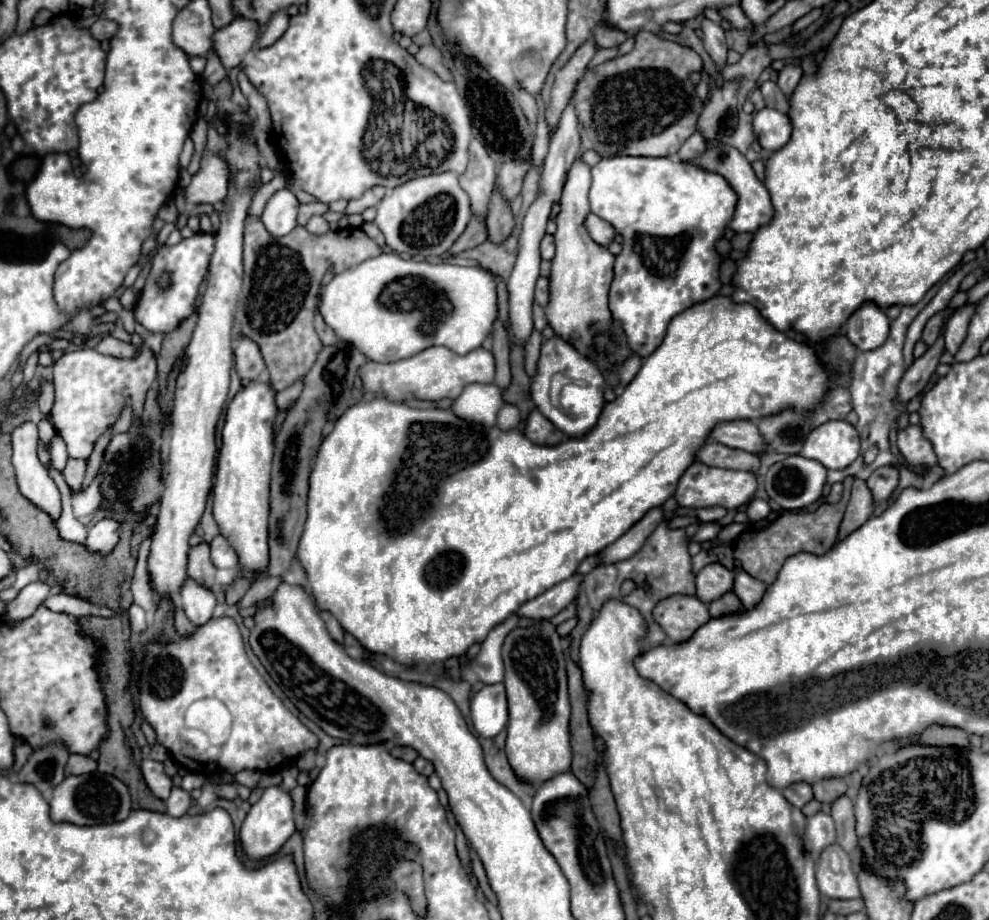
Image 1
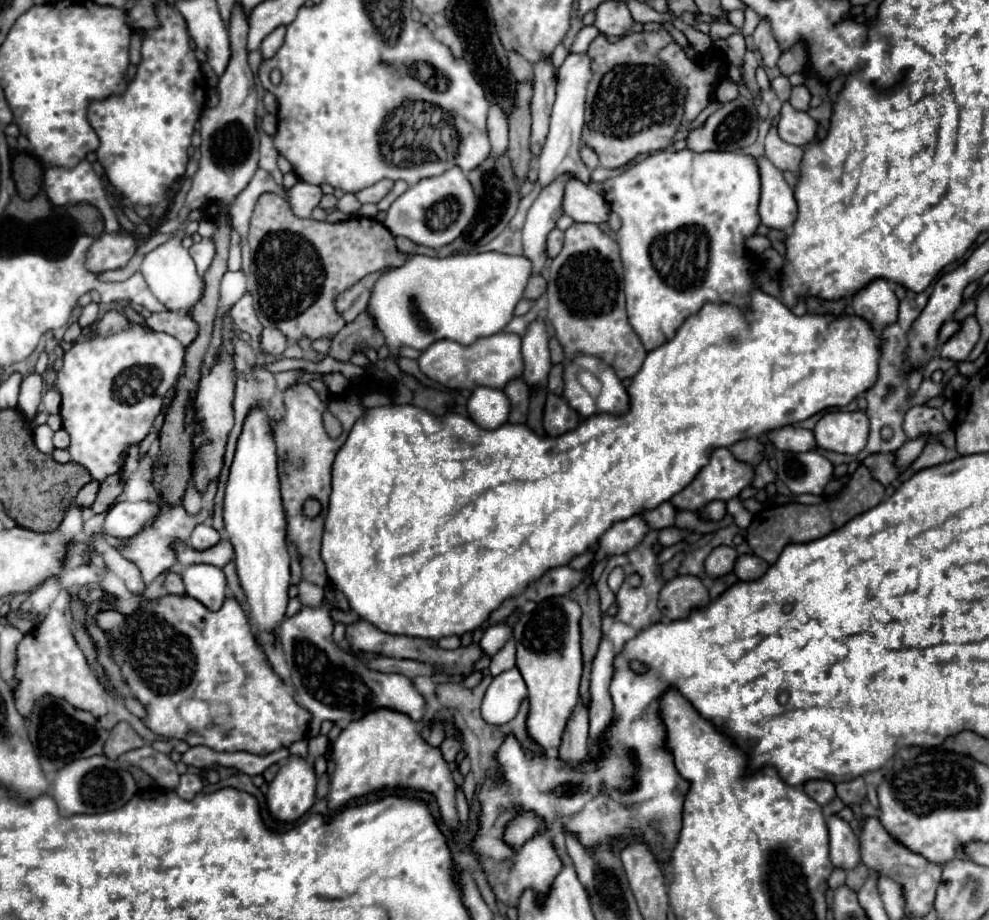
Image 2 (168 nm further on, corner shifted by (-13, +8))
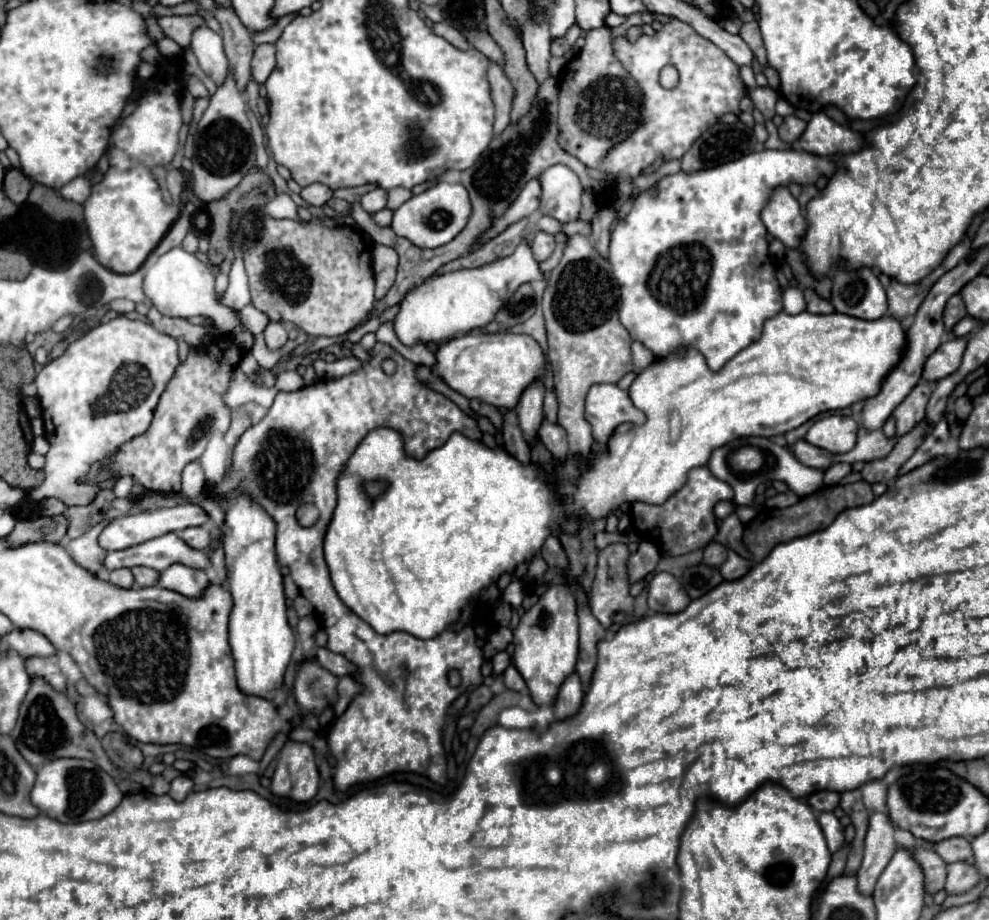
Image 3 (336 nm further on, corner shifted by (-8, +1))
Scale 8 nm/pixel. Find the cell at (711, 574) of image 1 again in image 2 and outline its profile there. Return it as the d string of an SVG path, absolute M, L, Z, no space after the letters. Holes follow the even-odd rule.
M719 545L711 551L711 555L707 557L705 561L705 569L711 577L721 577L729 571L733 571L733 565L735 565L735 559L737 559L737 551L733 547L727 547L727 545Z

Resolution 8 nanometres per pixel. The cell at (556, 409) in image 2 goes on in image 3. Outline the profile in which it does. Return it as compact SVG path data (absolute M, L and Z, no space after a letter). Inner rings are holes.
M544 420L542 426L540 426L540 430L538 430L538 436L544 442L544 446L552 452L554 458L558 458L558 460L564 460L566 458L566 454L568 454L566 430L562 430L560 424L554 424L554 422Z

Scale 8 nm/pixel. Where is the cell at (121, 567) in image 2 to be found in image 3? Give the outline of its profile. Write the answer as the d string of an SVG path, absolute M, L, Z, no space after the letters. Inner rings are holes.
M120 568L120 570L110 572L110 582L114 586L120 586L120 588L132 588L134 576L132 576L132 572L128 568Z

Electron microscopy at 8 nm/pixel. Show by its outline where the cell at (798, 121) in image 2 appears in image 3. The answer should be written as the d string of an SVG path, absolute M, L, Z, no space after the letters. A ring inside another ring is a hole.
M816 112L802 136L796 140L796 146L800 150L818 156L832 156L836 152L856 152L862 148L862 144L862 134L836 124L824 112Z

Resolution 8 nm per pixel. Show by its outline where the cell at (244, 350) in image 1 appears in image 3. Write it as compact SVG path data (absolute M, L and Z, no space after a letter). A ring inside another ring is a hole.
M278 322L268 324L268 328L264 330L264 338L266 338L266 346L270 350L280 350L288 342L286 328L282 324L278 324Z

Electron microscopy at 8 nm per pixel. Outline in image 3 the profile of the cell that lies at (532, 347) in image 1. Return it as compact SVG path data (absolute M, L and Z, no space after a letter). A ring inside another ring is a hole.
M546 390L544 396L544 414L550 422L556 422L556 412L558 412L558 402L556 402L556 392L554 390Z

